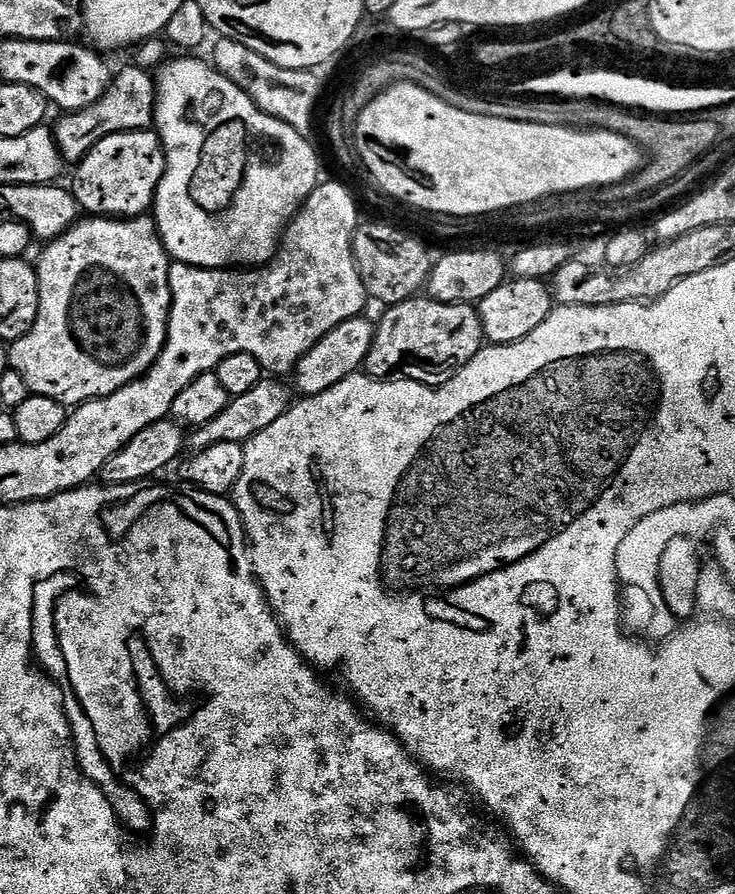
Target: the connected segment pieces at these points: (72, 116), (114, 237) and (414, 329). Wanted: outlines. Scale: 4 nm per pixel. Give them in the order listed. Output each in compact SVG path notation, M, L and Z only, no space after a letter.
M131 66L132 68L124 68L115 73L112 85L106 90L106 94L102 94L102 98L98 98L98 102L94 102L88 108L82 109L80 112L70 112L61 115L61 120L54 124L54 135L56 137L56 145L60 151L60 155L68 162L79 162L91 150L95 144L102 142L102 138L113 136L119 132L139 132L148 130L153 127L154 117L156 114L156 82L153 73L149 69L139 66Z
M148 214L131 218L80 218L55 240L47 241L35 265L40 283L38 318L26 335L11 341L8 349L9 365L22 374L29 393L75 406L114 394L143 376L168 337L168 315L172 309L169 263L155 219Z
M431 298L393 304L375 325L376 337L364 359L363 371L374 380L413 380L436 388L450 382L485 347L480 313L470 304L447 304Z

